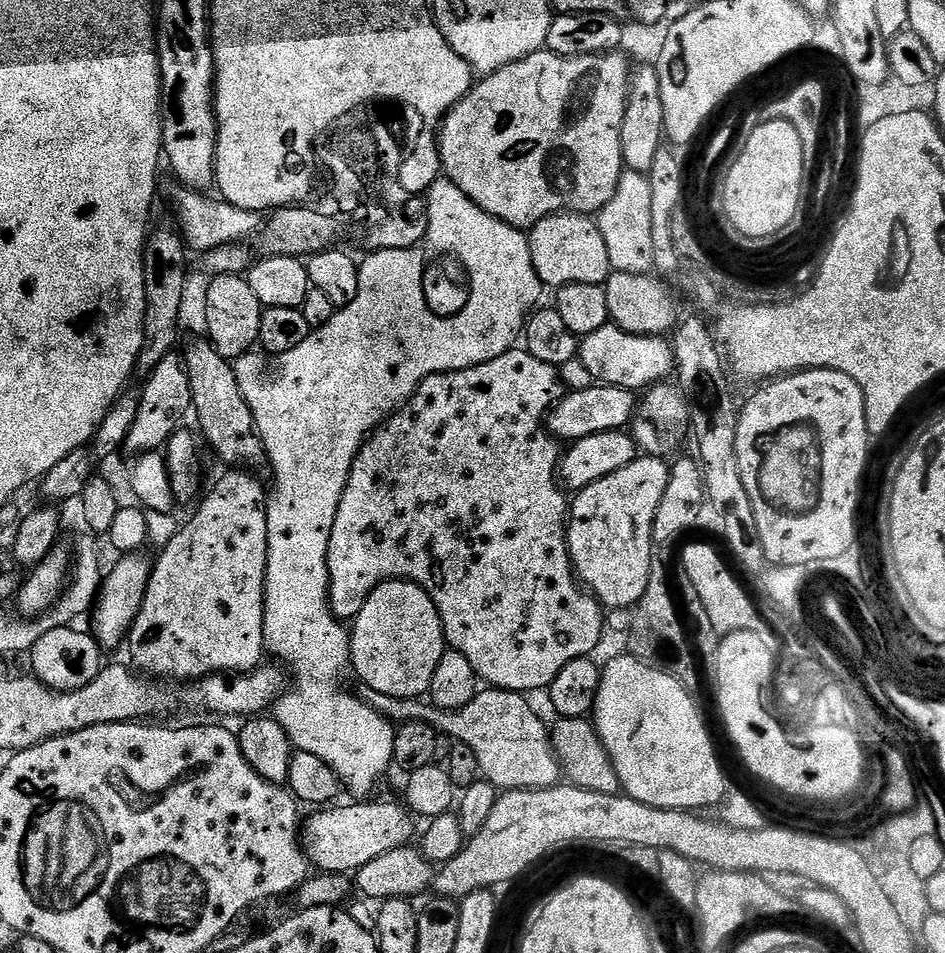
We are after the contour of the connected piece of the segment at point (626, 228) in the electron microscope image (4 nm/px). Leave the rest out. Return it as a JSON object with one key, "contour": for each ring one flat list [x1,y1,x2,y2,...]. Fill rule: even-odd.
{"contour":[[625,170,620,176,618,190,614,190,614,198,610,198,610,202,606,202,606,206,600,209,595,221,602,230,602,239,606,242,606,254,610,254,613,272,647,276,653,271,654,230,650,226,650,182,645,173]]}

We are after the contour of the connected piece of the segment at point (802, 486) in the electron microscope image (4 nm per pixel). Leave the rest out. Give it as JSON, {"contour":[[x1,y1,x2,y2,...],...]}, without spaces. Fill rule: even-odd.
{"contour":[[782,416,780,428,770,430,756,440,756,454,760,456,760,466,756,470,756,476,762,476,762,480,766,480,762,484,766,484,764,490,772,500,794,510,802,510,812,502,822,500,822,498,814,498,814,478,822,478,822,466,818,466,818,458,812,446,818,444,818,438,822,438,818,420,804,418,804,420,796,420,796,426,792,426,792,422,784,424,784,416],[768,480,778,480,778,482,774,482,776,486,768,488]]}

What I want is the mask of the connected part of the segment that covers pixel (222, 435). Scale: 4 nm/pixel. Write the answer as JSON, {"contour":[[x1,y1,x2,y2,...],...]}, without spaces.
{"contour":[[204,338,189,339,188,349,182,352,182,359,190,378,190,394,194,409,194,420,200,423,201,437,228,463,228,466,247,466,256,470,265,463,264,443,256,432,256,423,250,406,238,386,235,367,212,343]]}

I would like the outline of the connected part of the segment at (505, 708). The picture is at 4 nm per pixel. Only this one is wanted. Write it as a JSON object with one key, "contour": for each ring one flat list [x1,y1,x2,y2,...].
{"contour":[[488,686,477,691,475,698,454,712,447,712,420,698,390,698,390,694,378,694,378,690,373,688,361,687,358,695,374,710,378,710,378,714,392,721,393,725,417,720,436,729,441,737,449,736,450,739,457,740,476,759,476,764,480,767,479,775,497,790,555,788,561,783,560,763,552,753,549,725,544,725,539,714,528,705,527,695]]}

